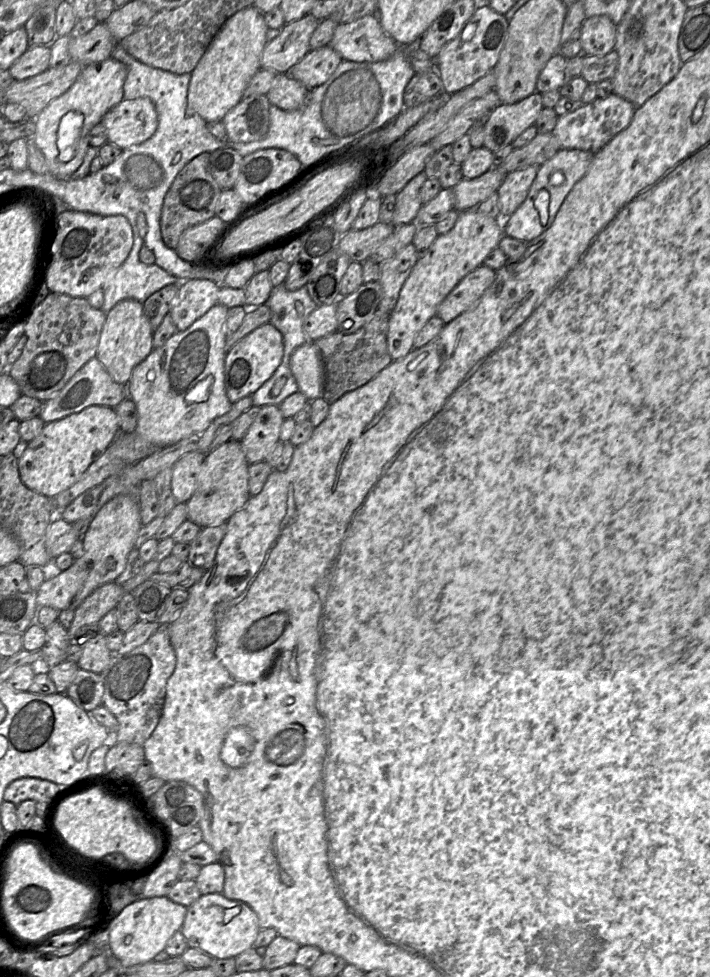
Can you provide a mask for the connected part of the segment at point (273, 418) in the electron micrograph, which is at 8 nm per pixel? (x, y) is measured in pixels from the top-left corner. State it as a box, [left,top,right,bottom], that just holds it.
[241,406,284,465]

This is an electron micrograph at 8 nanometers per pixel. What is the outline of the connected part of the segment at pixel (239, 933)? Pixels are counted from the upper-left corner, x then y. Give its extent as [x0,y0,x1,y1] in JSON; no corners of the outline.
[180,893,260,959]

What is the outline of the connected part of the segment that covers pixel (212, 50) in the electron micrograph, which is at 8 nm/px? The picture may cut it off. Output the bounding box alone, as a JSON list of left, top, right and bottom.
[187,6,267,123]

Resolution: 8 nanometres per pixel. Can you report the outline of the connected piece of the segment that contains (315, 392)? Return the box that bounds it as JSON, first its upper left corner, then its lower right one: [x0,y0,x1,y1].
[290,342,324,401]

